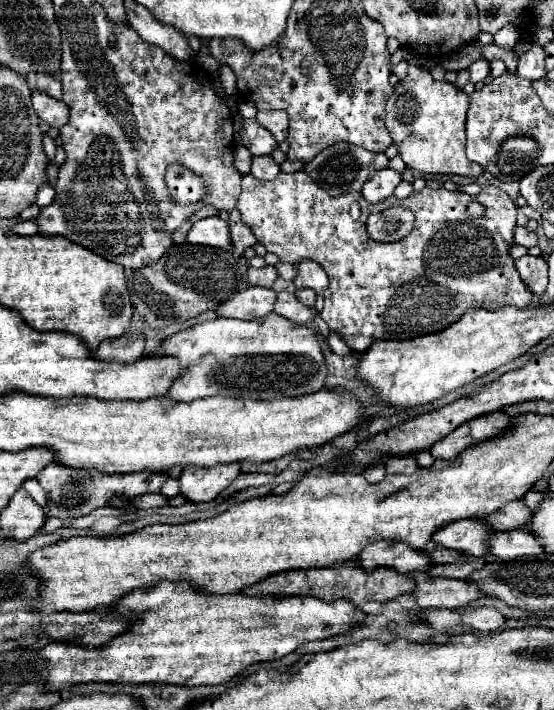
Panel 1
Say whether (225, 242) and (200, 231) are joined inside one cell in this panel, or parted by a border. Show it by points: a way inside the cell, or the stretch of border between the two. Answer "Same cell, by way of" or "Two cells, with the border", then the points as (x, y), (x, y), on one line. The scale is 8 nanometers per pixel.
Same cell, by way of (212, 237)

